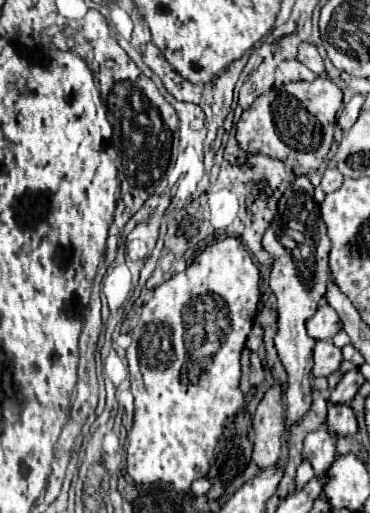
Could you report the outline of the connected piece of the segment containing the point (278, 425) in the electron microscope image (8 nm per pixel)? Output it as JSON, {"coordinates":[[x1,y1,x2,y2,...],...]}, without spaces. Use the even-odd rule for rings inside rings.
{"coordinates":[[274,384,258,404,254,414,254,432,256,444,252,460,262,470,276,466,284,438,284,392,280,384]]}

